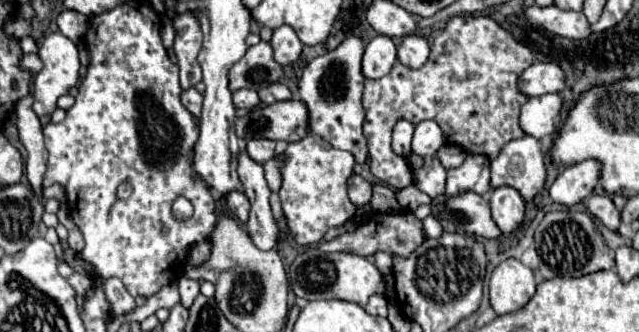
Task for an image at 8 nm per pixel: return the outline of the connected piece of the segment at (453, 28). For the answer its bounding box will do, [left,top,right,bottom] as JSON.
[363,17,533,189]

